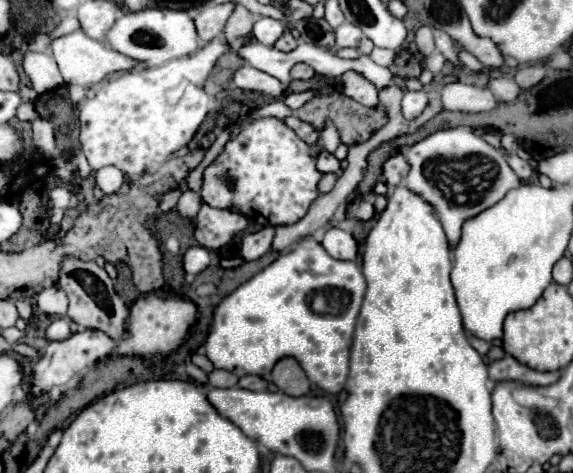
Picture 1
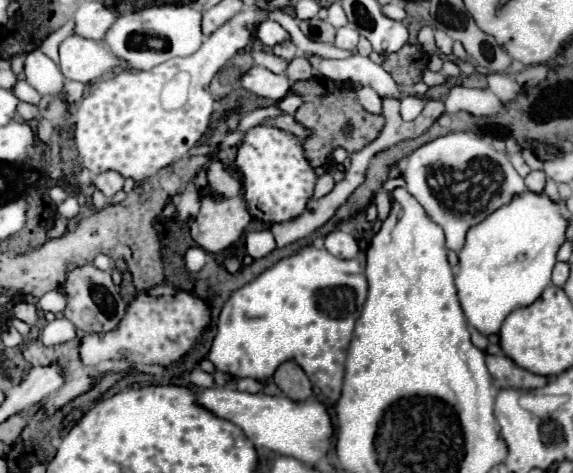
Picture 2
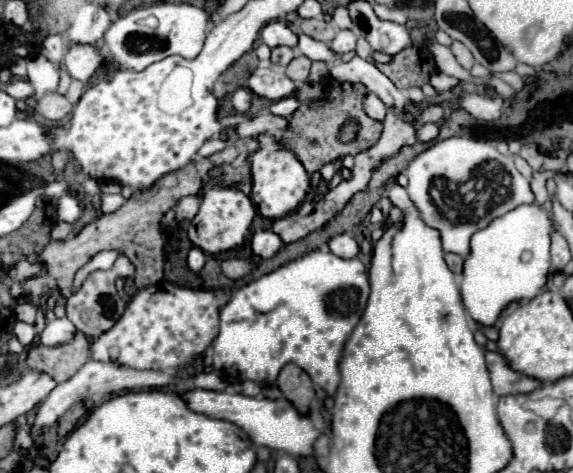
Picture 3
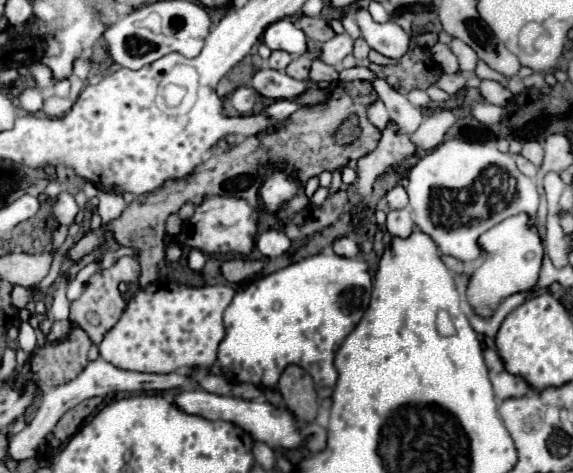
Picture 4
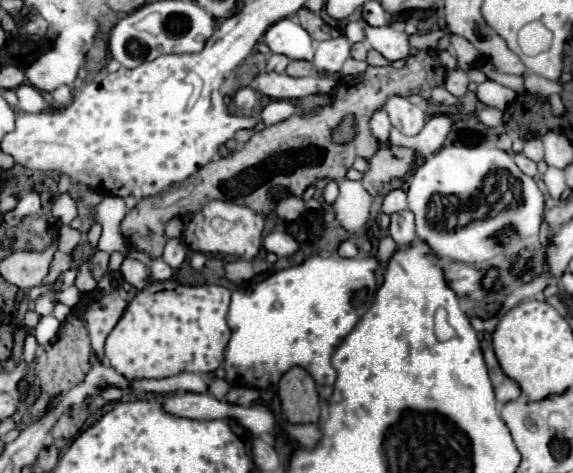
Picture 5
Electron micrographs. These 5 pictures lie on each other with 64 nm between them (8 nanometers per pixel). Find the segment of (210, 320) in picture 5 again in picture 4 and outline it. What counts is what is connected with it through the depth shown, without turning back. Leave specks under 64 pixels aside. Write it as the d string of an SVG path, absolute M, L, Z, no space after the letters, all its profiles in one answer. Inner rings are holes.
M170 280L152 282L146 288L138 290L138 294L132 298L118 320L118 324L104 336L102 344L98 346L100 356L122 370L134 370L134 372L146 372L146 374L168 374L178 368L210 368L216 362L218 344L222 342L226 328L222 322L222 314L226 306L230 304L234 296L234 290L230 286L218 284L218 286L182 286Z

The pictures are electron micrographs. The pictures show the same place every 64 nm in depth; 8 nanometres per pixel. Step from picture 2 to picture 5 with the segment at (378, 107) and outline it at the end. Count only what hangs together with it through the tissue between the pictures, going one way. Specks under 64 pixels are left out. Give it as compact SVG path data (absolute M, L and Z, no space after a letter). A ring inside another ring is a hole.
M384 108L372 116L370 128L372 128L372 134L374 134L374 138L378 140L380 146L388 144L388 136L390 136L392 126L390 126L390 120L388 120L388 114L384 112Z

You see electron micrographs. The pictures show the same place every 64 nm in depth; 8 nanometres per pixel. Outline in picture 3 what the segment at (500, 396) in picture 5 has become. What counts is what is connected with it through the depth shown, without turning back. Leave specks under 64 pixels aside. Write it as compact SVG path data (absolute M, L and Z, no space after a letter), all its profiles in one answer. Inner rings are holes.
M486 352L486 360L488 360L490 380L492 380L494 392L498 396L528 394L528 392L532 392L532 390L536 390L540 386L538 380L528 378L528 376L524 376L520 372L514 372L500 352Z

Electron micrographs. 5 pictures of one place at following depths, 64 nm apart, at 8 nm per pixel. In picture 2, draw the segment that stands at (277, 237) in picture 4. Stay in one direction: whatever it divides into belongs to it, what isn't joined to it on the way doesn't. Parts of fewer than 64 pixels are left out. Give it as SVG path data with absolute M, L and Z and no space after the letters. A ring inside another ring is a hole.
M270 229L260 230L260 232L248 232L246 234L246 250L252 258L264 258L276 248L276 240L272 236Z

